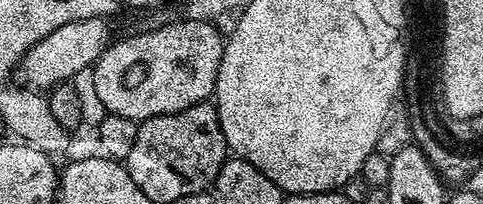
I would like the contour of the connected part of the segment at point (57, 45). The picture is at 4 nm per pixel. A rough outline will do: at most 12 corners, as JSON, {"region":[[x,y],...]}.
{"region":[[102,17],[49,31],[19,62],[32,91],[90,70],[112,40]]}

